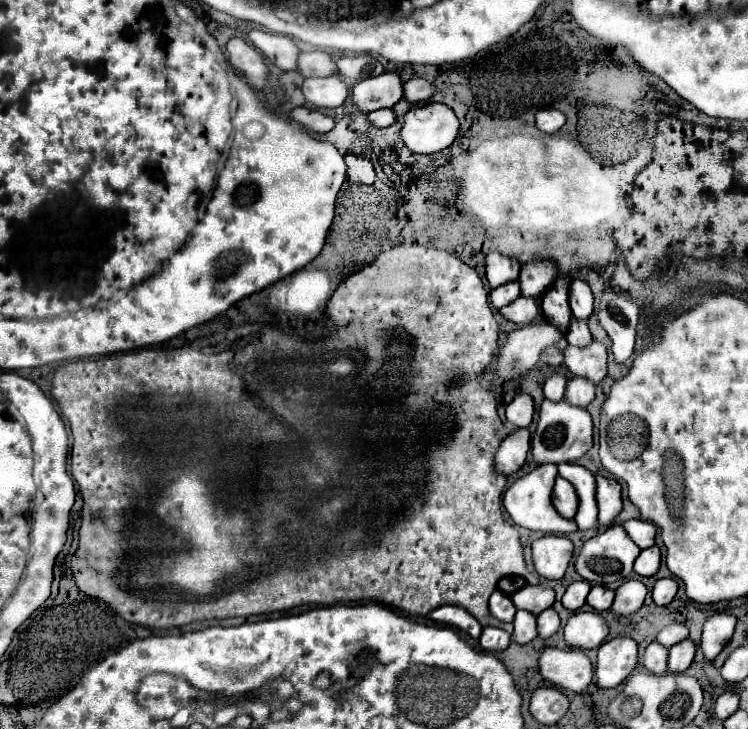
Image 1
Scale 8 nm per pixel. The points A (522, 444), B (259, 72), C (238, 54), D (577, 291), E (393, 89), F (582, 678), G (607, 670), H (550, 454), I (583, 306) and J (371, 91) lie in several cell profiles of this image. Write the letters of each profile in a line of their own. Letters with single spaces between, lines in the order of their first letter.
A
B C
D I
E J
F
G
H

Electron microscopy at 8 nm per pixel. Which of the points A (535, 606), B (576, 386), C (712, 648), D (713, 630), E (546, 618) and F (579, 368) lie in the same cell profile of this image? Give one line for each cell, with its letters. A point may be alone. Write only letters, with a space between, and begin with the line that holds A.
A
B
C D
E
F

